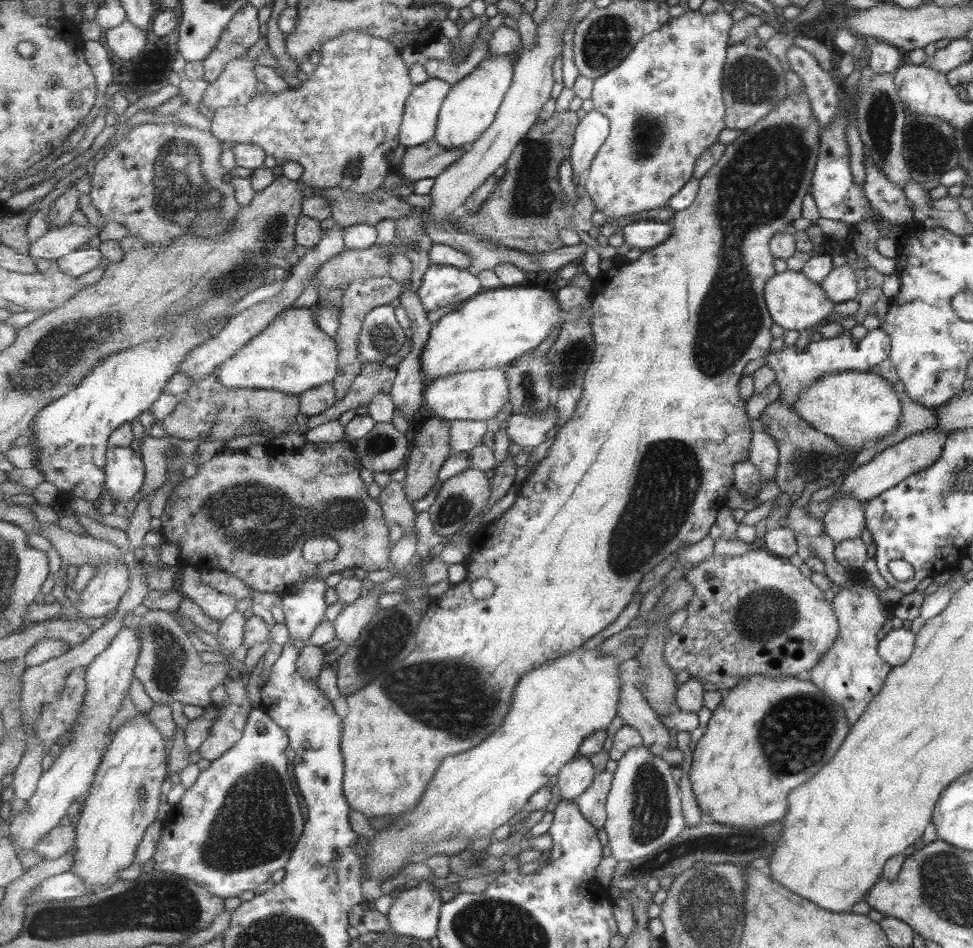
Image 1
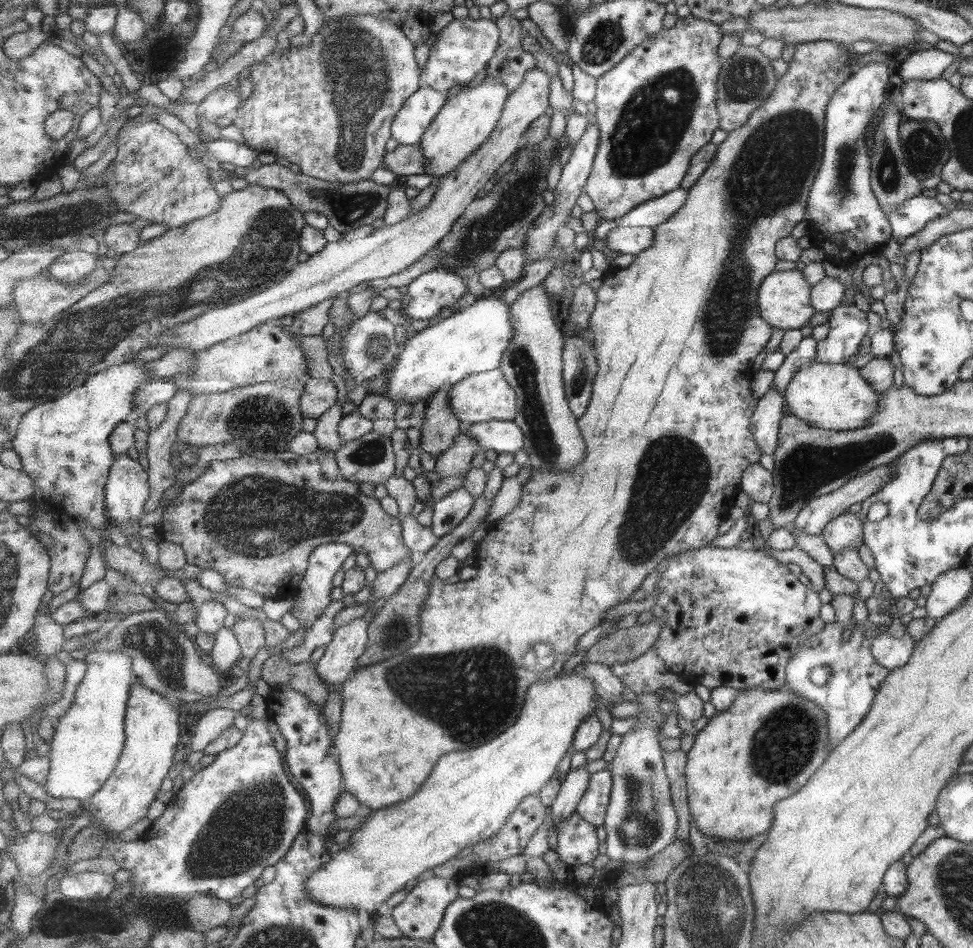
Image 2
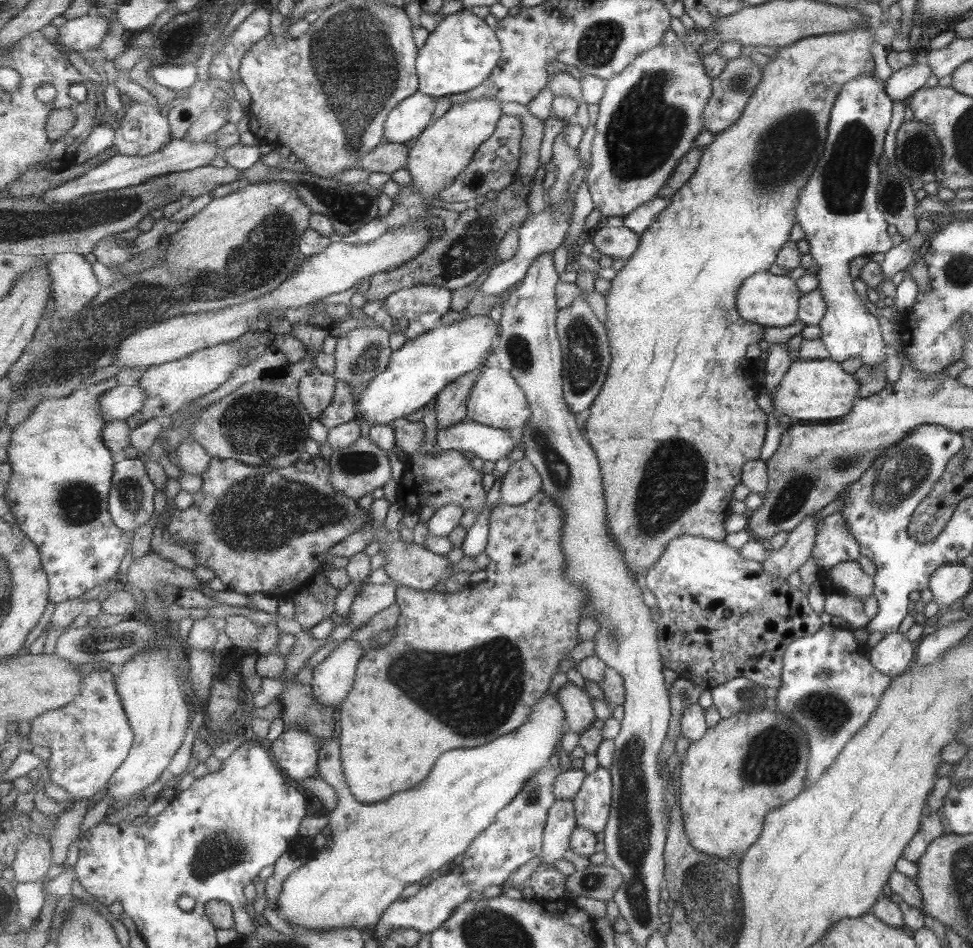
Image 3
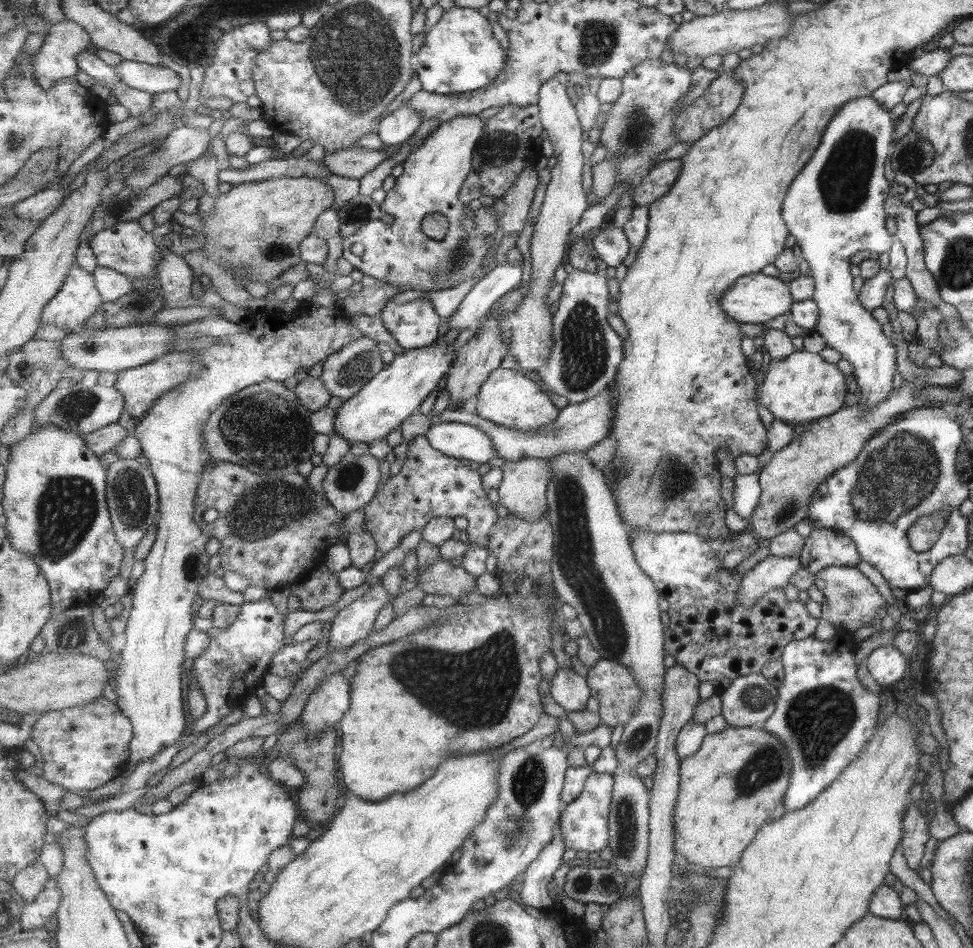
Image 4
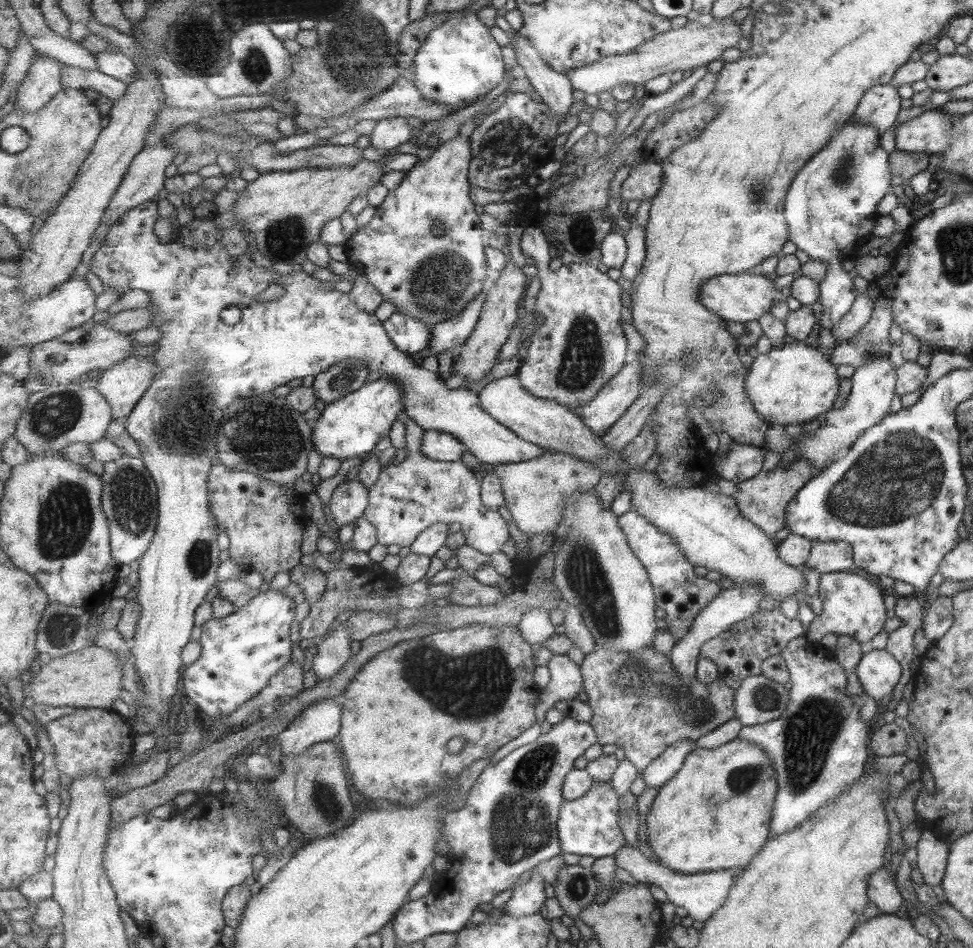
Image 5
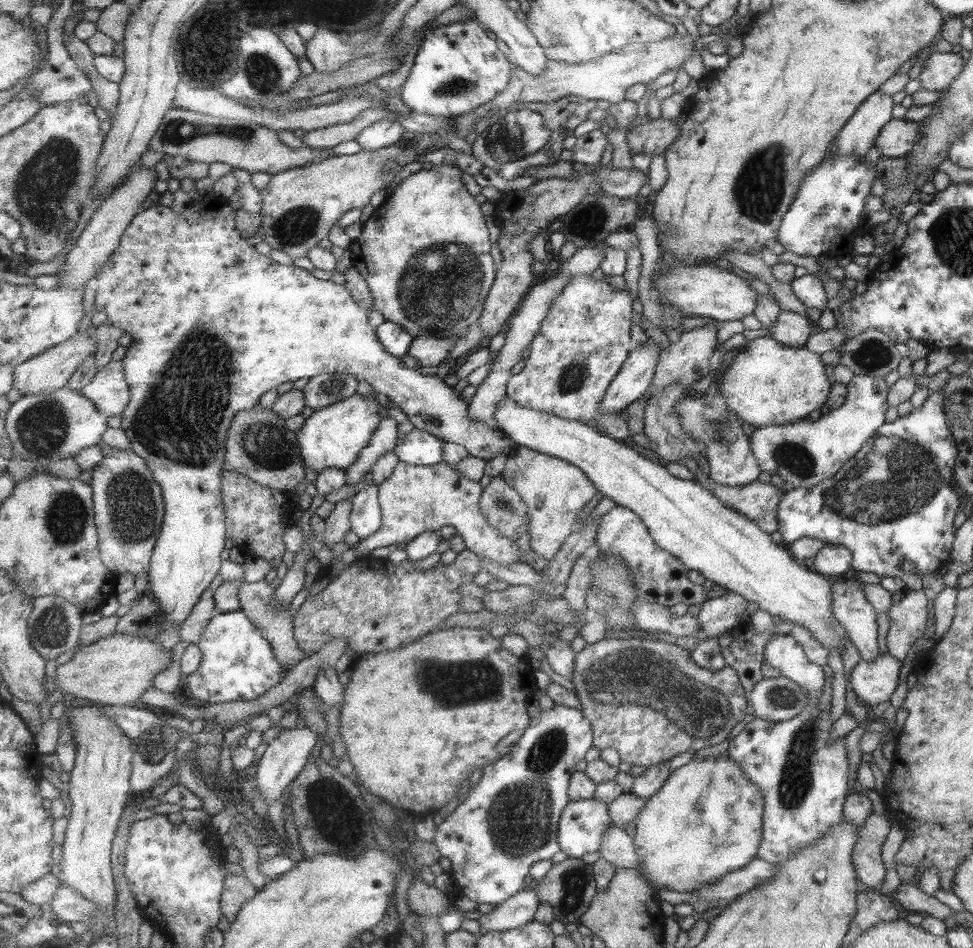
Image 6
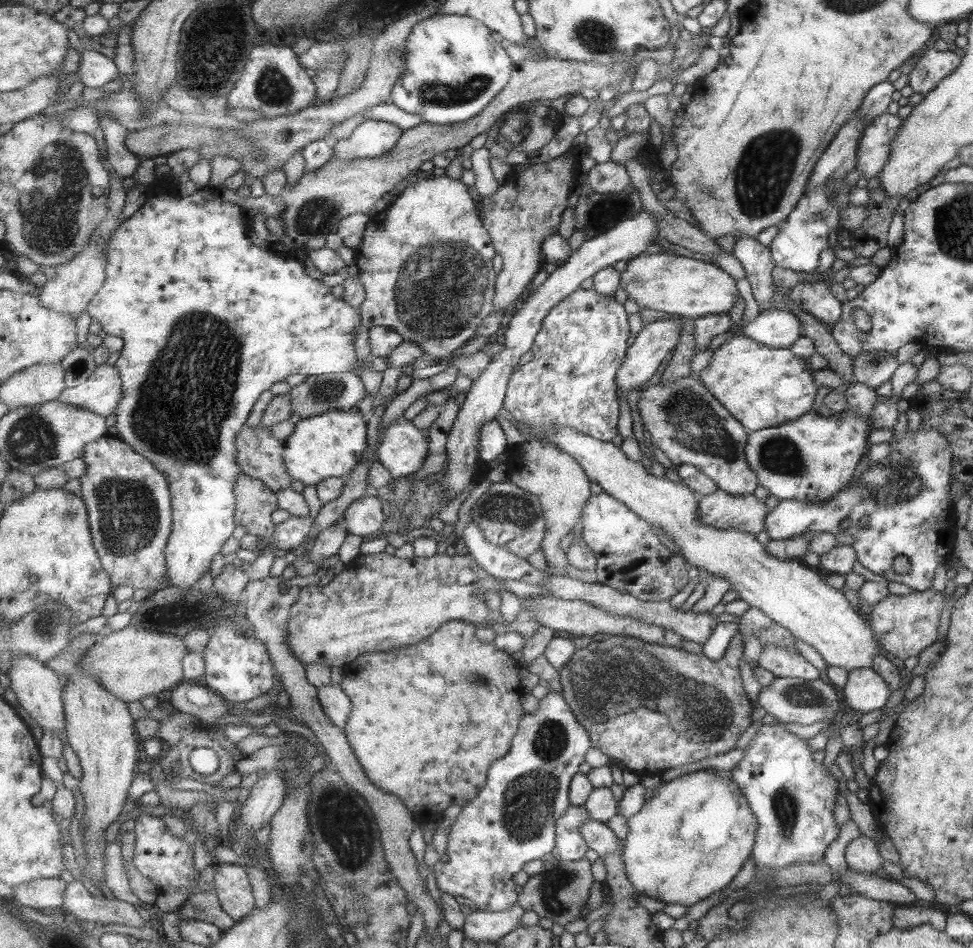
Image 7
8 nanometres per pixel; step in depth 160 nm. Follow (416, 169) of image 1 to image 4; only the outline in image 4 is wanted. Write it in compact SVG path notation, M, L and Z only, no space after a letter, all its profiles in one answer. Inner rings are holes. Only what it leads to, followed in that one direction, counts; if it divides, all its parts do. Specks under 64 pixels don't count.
M383 144L379 149L367 149L353 145L334 153L326 153L321 161L333 174L362 179L387 159L387 150L402 150L404 145Z

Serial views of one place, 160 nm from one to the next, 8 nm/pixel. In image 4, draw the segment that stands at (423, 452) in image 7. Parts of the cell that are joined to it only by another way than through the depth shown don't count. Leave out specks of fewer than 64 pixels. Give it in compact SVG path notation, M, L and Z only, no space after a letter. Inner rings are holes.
M432 422L426 433L433 448L451 458L485 464L496 456L493 441L486 432L462 422Z

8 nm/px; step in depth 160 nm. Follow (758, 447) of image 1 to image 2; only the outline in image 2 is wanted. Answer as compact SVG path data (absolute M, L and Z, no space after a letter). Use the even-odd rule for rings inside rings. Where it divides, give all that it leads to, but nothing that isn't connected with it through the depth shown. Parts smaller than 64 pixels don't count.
M767 390L759 398L758 408L751 418L751 430L758 447L764 455L773 455L777 444L778 424L783 410L783 394L775 390Z

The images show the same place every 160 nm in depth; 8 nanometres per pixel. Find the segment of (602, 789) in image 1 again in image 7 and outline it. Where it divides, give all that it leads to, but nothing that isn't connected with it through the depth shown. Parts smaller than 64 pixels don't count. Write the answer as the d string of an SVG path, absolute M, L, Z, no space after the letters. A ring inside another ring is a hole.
M572 805L562 819L557 823L556 840L557 844L552 856L555 859L565 861L577 861L585 858L587 850L586 840L583 838L580 826L590 818L586 806Z

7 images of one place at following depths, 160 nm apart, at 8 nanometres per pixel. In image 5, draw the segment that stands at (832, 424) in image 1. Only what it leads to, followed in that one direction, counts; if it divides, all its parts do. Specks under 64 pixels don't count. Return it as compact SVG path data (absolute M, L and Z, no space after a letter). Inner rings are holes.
M797 342L773 346L766 354L755 353L748 367L745 388L747 399L759 418L772 426L783 427L788 424L807 423L811 418L816 418L817 414L827 413L831 404L834 404L835 396L838 396L839 381L838 376L835 376L835 368L821 356L821 352L813 350L805 342Z

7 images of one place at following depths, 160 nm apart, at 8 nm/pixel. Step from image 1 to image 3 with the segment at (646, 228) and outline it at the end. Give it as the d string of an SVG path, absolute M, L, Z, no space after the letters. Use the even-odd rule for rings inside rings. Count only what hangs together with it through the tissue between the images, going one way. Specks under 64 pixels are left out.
M625 225L621 227L604 226L594 234L592 240L600 254L606 254L614 261L627 262L637 252L641 235Z

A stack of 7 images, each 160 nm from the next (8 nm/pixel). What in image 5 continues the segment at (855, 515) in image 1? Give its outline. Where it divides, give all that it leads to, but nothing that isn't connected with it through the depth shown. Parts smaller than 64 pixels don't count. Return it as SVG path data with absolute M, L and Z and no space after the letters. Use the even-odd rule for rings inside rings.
M814 541L803 565L813 568L819 574L845 573L850 568L854 568L853 549L846 542Z

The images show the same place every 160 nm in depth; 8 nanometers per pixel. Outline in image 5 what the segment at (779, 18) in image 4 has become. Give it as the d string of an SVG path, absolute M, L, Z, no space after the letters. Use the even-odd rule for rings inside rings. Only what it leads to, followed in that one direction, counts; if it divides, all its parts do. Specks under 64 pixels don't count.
M730 16L713 18L709 24L700 23L697 20L687 21L683 27L658 34L653 40L635 48L631 54L607 56L599 62L567 71L566 75L575 90L596 95L604 92L611 93L620 84L647 84L649 80L663 74L669 76L675 70L694 69L707 65L713 60L721 60L721 52L725 48L735 47L740 38L743 37L739 24L735 25Z

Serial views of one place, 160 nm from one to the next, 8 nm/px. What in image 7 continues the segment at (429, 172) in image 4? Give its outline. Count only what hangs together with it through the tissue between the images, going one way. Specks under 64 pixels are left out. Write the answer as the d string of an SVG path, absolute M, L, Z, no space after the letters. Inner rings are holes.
M427 175L417 180L413 185L402 187L391 198L391 203L384 211L379 211L372 216L359 245L354 250L358 275L366 289L366 300L360 309L363 328L371 330L374 327L389 327L389 329L393 329L399 335L402 335L405 341L417 343L425 354L429 354L435 360L449 357L457 348L465 346L468 340L474 338L481 322L495 312L495 294L497 293L496 284L498 280L497 272L493 270L493 258L497 254L494 241L490 232L484 226L483 218L480 214L477 214L477 210L475 200L469 194L469 187L465 186L460 179L453 179L446 175L439 177Z

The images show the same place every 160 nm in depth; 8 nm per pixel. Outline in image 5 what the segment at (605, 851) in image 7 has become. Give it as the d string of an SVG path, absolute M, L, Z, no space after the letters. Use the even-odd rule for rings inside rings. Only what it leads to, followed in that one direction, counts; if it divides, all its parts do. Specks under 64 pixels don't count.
M629 842L616 852L615 860L618 868L627 871L639 883L654 884L661 888L667 894L669 902L672 902L674 906L684 908L687 911L687 916L696 921L707 920L725 902L728 888L731 888L735 874L739 872L738 869L727 869L726 871L693 875L675 873L667 866L649 860L641 850L629 844Z

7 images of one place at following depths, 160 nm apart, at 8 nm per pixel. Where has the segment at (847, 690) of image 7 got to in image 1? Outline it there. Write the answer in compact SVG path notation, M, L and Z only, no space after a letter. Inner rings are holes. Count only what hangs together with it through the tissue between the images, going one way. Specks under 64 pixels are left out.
M902 627L885 630L877 648L878 655L891 667L905 663L913 650L913 633Z

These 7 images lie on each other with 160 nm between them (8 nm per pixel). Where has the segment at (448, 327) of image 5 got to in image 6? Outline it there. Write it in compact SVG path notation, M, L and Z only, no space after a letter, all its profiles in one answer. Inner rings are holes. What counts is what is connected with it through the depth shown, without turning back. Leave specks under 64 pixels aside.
M435 335L421 336L411 342L408 355L415 358L419 366L436 366L444 371L449 363L449 351L456 340Z

